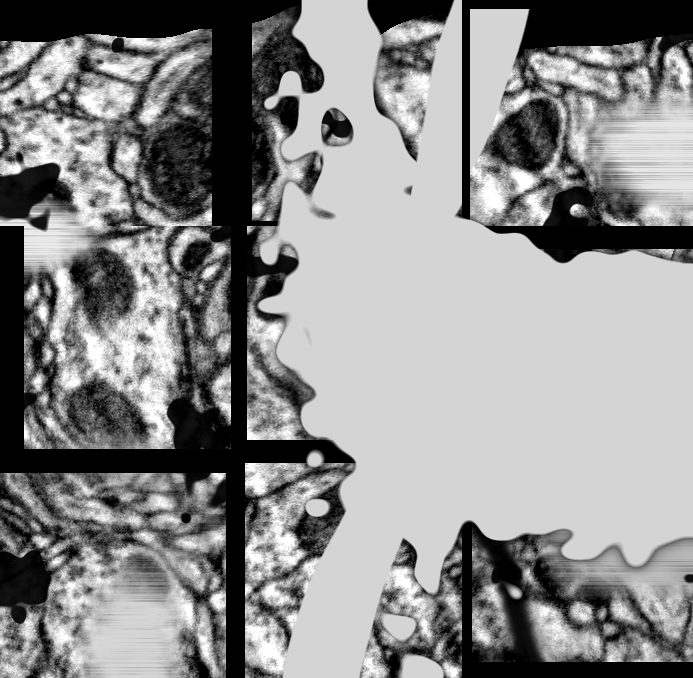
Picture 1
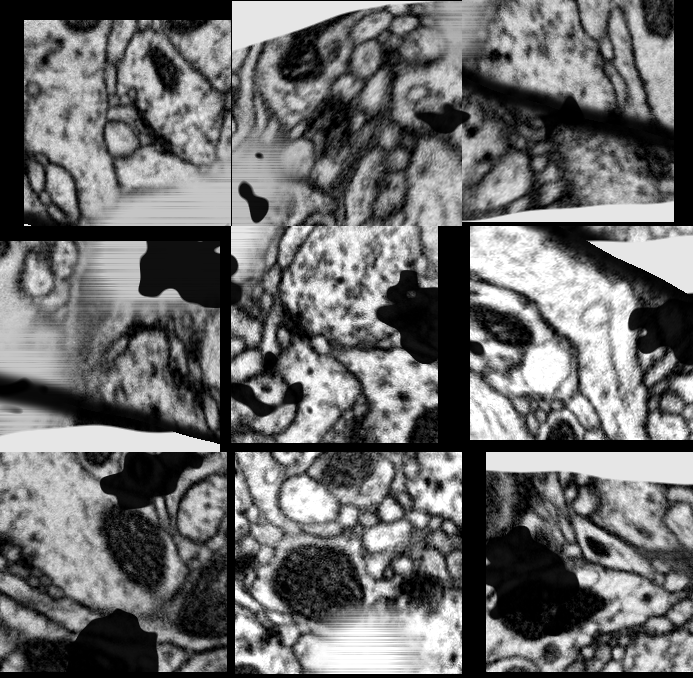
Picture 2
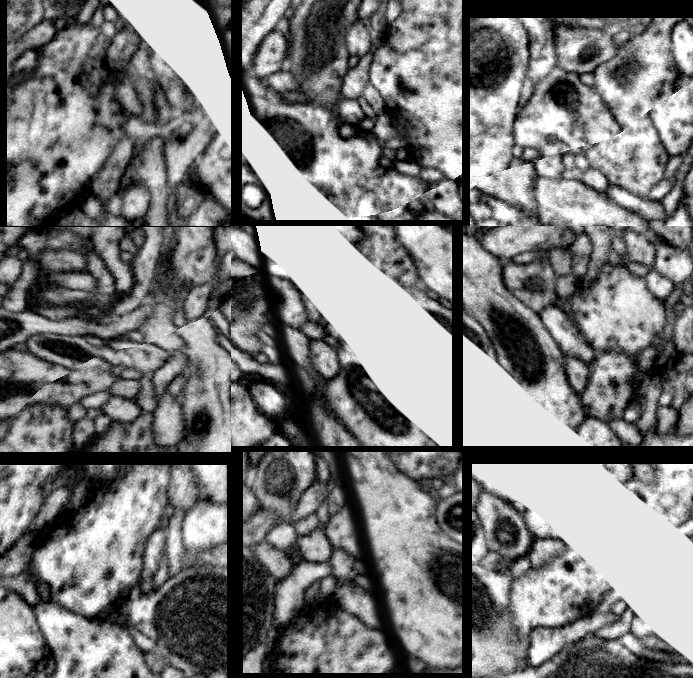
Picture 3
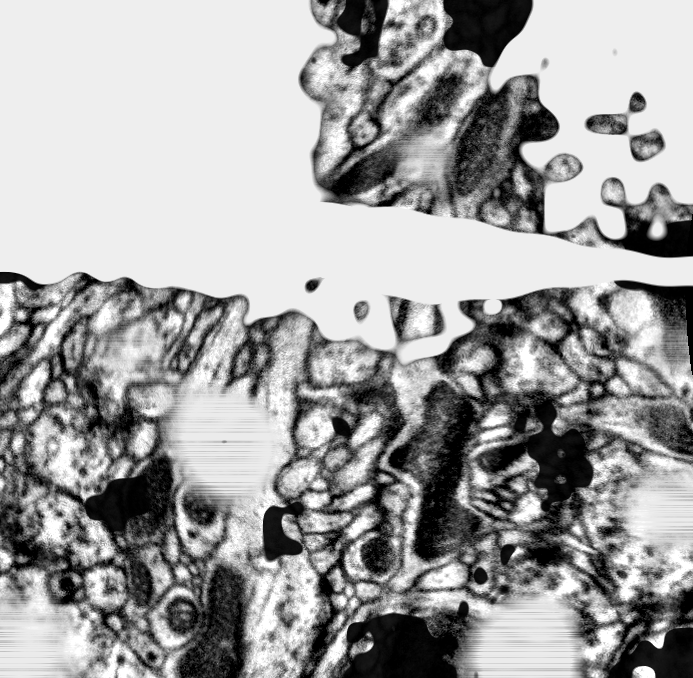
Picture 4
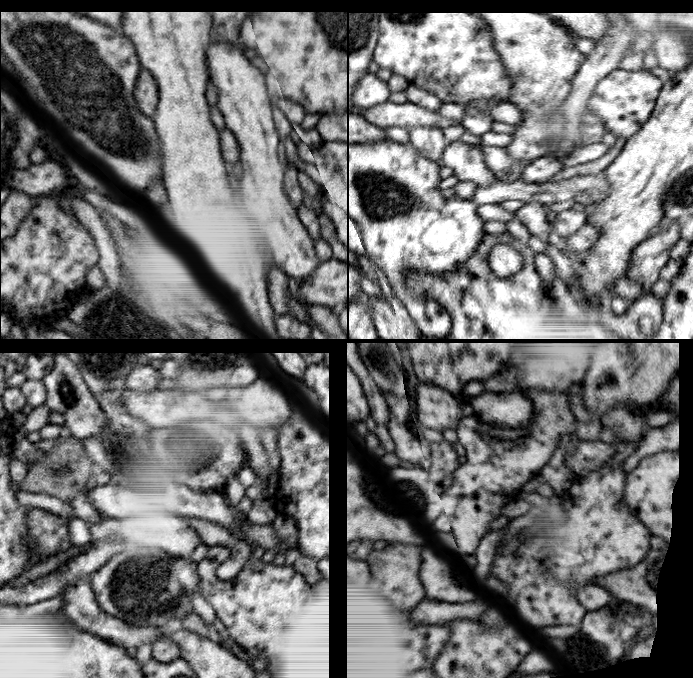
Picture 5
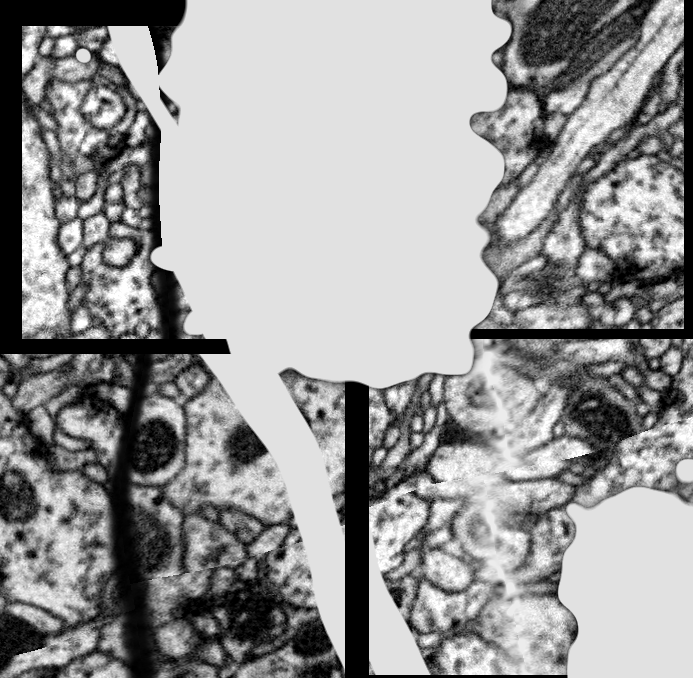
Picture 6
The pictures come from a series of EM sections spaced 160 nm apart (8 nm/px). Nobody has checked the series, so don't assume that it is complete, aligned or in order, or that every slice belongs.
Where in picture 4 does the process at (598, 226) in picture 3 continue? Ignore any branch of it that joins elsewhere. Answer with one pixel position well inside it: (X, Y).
(73, 349)

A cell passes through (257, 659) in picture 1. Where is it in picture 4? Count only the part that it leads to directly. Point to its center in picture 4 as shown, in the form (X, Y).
(451, 576)

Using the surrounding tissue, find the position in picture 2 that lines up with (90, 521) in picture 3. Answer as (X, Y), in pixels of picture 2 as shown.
(341, 263)

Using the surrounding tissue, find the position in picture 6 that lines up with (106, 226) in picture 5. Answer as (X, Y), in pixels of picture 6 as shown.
(578, 181)

